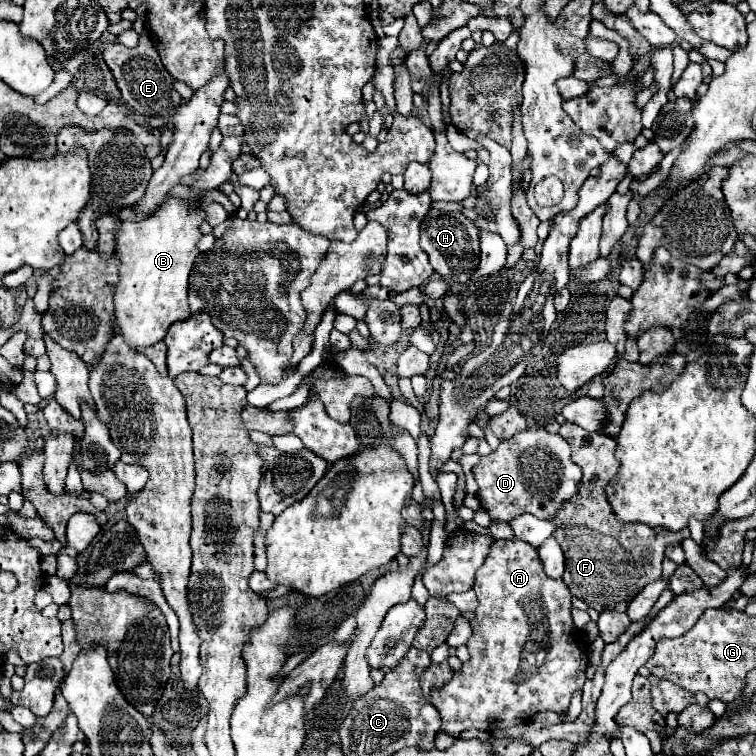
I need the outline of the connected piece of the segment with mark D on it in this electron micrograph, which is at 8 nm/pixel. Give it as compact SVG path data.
M527 429L511 439L499 441L499 447L473 467L475 481L479 485L477 499L491 521L505 521L531 513L541 519L553 519L563 501L577 493L581 481L581 469L571 461L569 443L561 435L541 433Z

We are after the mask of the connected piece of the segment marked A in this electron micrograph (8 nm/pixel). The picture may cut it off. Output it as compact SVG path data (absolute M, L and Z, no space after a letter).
M493 541L483 567L475 575L473 591L477 593L479 607L471 619L473 635L469 639L469 663L463 663L459 673L441 689L433 691L433 705L439 709L443 725L441 731L459 735L465 729L497 731L513 727L521 721L529 721L543 711L565 713L575 691L587 681L585 669L589 663L589 647L583 631L573 625L571 619L571 593L563 579L549 579L541 567L535 547L529 543Z

